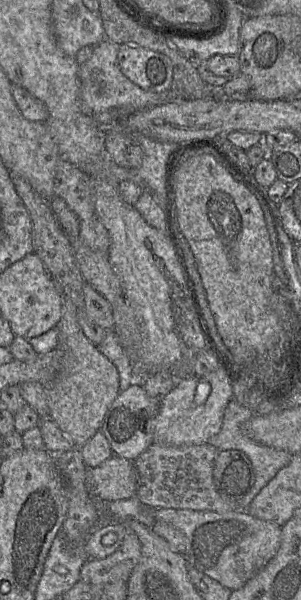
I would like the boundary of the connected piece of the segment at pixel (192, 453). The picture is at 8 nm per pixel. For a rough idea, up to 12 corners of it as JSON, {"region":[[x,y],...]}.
{"region":[[152,444],[133,461],[149,508],[226,513],[218,450]]}

